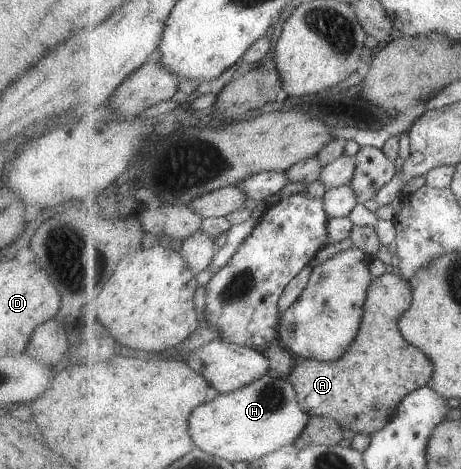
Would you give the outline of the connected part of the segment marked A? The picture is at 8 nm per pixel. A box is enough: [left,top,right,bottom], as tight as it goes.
[287,272,434,436]

